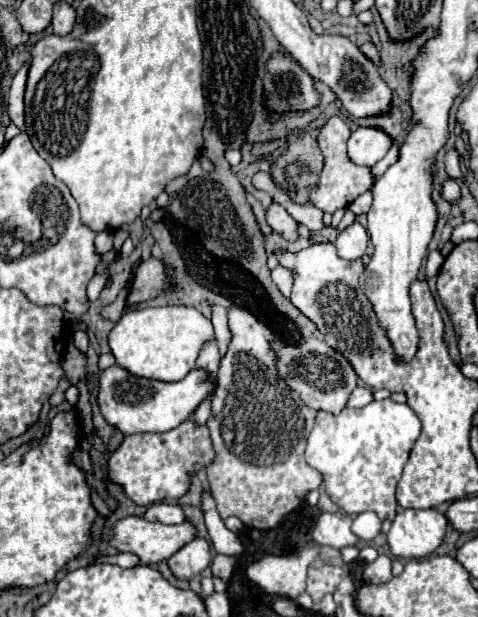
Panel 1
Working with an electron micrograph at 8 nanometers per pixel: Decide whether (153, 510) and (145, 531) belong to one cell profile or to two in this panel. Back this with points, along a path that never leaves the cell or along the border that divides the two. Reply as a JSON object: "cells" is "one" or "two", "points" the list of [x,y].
{"cells":"two","points":[[143,517],[143,519],[149,521],[156,521],[161,522],[162,524],[169,525],[181,524],[182,522],[184,522],[184,520],[187,519]]}

